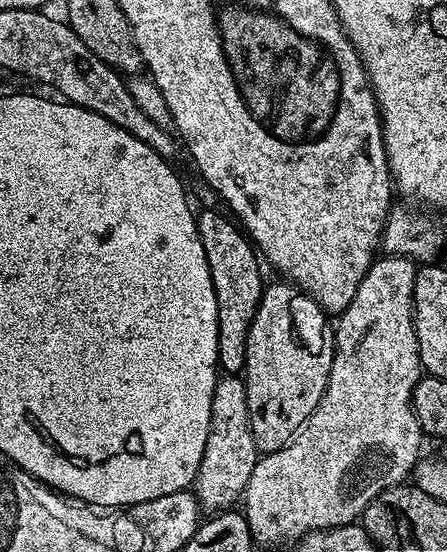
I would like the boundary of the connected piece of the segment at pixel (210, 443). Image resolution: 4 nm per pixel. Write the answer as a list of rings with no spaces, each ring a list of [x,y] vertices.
[[[237,375],[218,376],[215,395],[211,399],[211,427],[207,435],[207,447],[203,447],[203,459],[199,463],[195,482],[195,496],[202,510],[225,511],[236,506],[233,504],[242,500],[258,456],[259,450],[251,435],[245,382]]]

